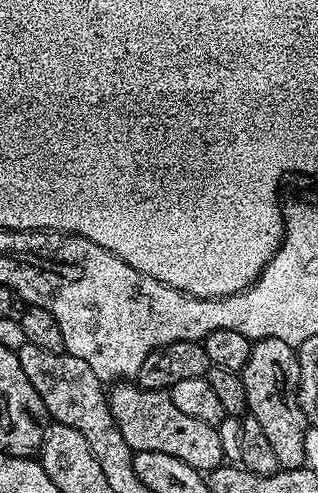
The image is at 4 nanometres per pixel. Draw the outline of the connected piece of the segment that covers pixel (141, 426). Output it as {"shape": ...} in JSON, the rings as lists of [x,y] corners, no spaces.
{"shape":[[[118,381],[109,388],[108,398],[120,437],[128,441],[131,451],[168,453],[201,473],[209,473],[223,466],[226,454],[217,426],[196,421],[196,417],[188,417],[188,413],[176,409],[165,390],[148,391],[139,387],[137,382]]]}

